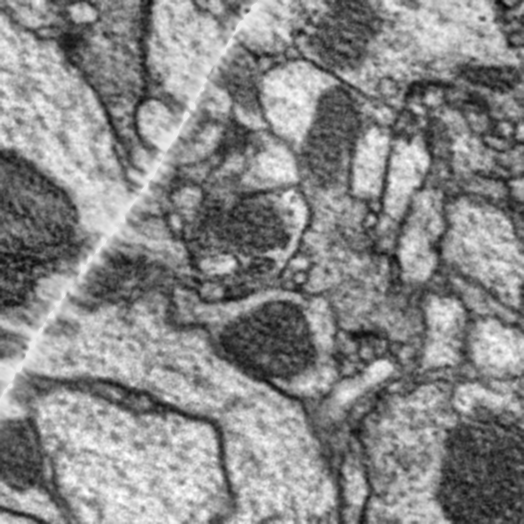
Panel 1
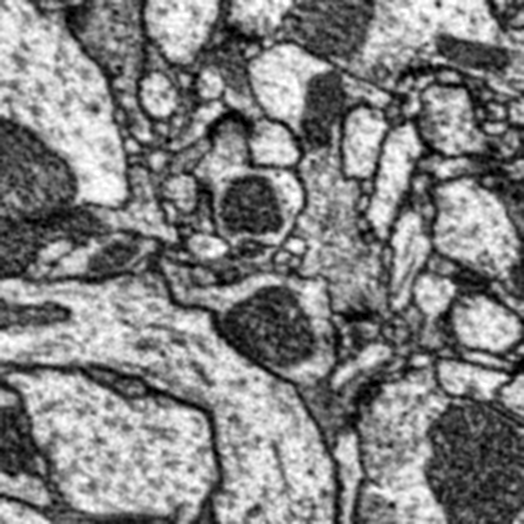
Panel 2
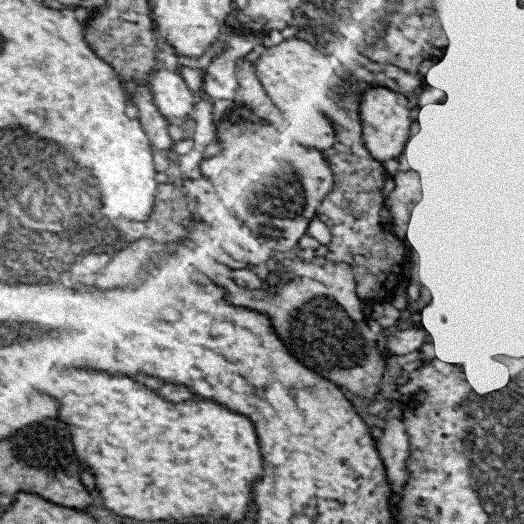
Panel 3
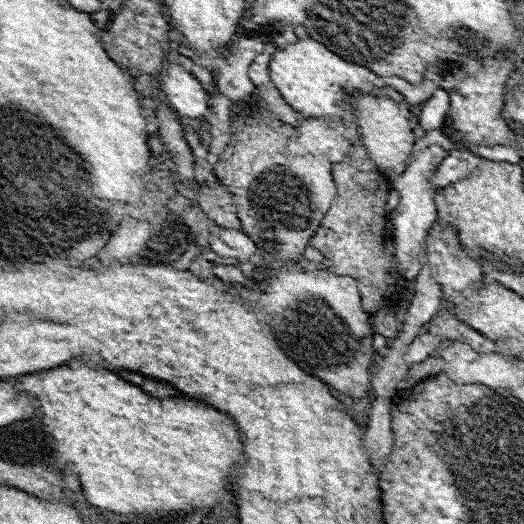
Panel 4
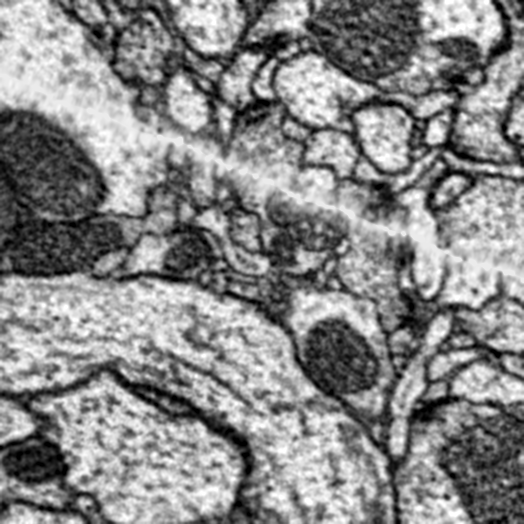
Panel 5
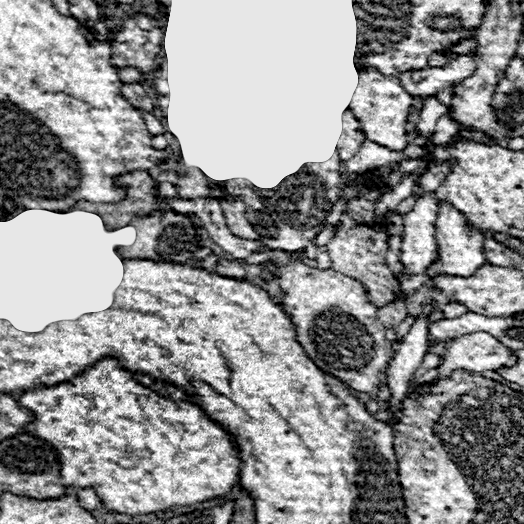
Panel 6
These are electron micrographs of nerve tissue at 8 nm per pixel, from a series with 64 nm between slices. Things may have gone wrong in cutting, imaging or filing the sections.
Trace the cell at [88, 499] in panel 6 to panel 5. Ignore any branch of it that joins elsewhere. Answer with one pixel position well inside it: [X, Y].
[84, 504]

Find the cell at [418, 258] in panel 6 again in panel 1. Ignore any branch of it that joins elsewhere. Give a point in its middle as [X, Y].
[410, 161]

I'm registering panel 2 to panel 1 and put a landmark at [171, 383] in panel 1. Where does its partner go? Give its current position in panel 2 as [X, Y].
[164, 368]

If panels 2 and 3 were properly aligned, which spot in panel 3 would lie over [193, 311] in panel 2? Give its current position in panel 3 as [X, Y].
[238, 317]

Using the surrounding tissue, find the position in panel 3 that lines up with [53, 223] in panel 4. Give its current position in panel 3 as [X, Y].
[57, 237]

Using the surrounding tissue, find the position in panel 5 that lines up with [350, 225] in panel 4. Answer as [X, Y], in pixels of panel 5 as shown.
[369, 243]

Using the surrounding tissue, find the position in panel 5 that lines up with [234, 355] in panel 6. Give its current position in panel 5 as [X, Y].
[238, 371]

